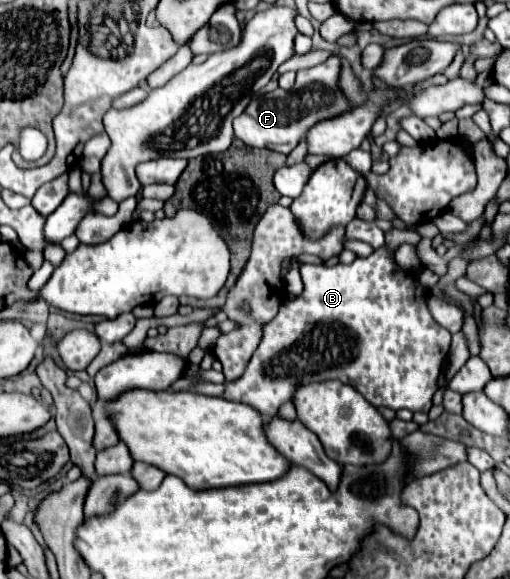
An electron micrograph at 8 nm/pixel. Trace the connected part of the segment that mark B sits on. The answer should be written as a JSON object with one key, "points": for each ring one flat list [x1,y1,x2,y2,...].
{"points":[[381,247,377,249,373,255,369,257,357,257,353,263,349,265,341,265,337,263,335,267,323,267,323,265,301,265,301,277,303,277,303,283,305,283,305,289,299,297,291,299,291,301,283,301,281,307,279,307,279,313,273,317,271,323,265,325,265,335,261,339,261,345,257,347,255,355,251,357,245,373,241,379,233,381,233,383,225,383,227,389,225,389,225,399,229,401,239,401,239,403,245,403,245,405,251,405,253,409,257,409,263,417,273,417,277,415,277,409,285,403,285,401,291,401,293,399,293,393,299,385,307,385,307,383,317,383,317,381,329,381,329,379,339,379,341,383,345,385,351,385,355,387,355,391,359,391,373,407,389,407,389,409,409,409,409,411,421,411,421,413,429,413,431,409,431,397,433,393,437,391,437,377,441,373,441,363,449,351,449,345,451,345,451,333,441,327,433,317,431,317,431,311,425,303,425,295,427,295,427,289,419,283,417,275,411,273,411,271,405,271,401,269,393,257,387,255,387,249]]}

